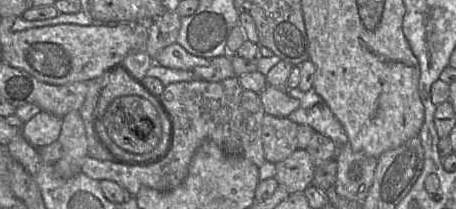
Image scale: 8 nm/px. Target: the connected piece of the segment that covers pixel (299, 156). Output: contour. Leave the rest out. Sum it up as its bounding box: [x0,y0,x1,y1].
[275,149,315,193]

